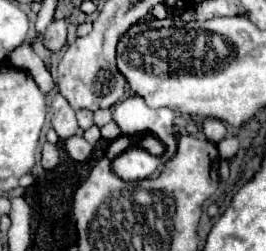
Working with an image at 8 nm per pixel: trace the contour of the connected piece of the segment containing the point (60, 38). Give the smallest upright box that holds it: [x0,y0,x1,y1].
[43,20,67,52]

